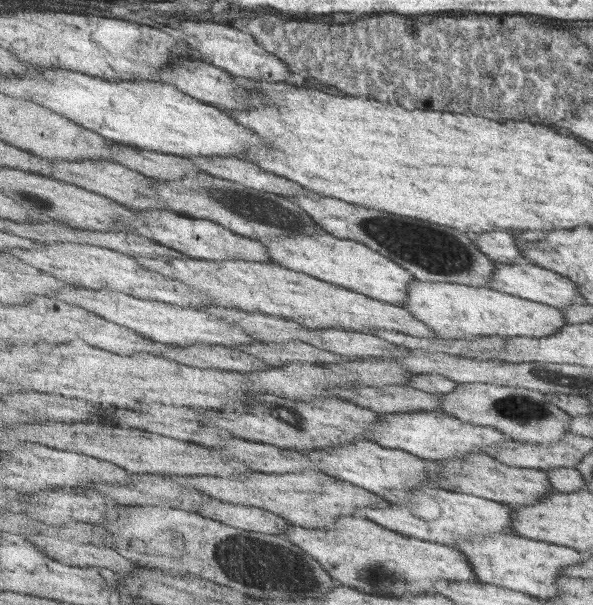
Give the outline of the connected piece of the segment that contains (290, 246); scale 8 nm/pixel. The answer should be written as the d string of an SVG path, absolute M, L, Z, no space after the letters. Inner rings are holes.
M325 230L316 231L312 235L288 233L273 238L261 238L259 241L267 247L272 262L279 266L400 307L406 305L409 285L416 280L409 270L405 270L385 255L371 250L366 244L337 238L331 233L325 233Z

